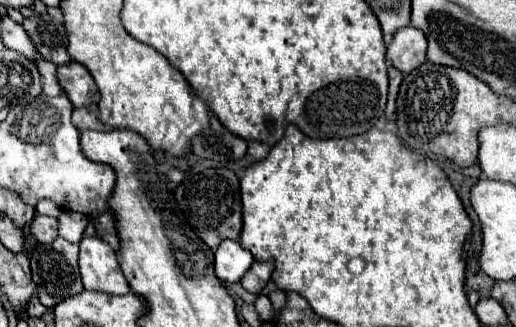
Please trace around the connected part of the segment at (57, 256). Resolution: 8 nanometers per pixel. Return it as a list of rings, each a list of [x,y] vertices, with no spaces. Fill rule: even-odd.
[[[60,236],[52,244],[40,244],[34,250],[30,268],[32,268],[32,280],[38,288],[38,298],[46,308],[52,308],[60,300],[66,300],[84,290],[80,272],[78,272],[78,244],[70,244],[68,240],[62,240]]]

